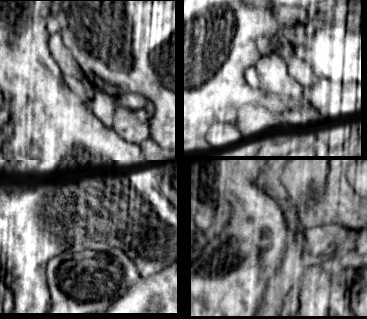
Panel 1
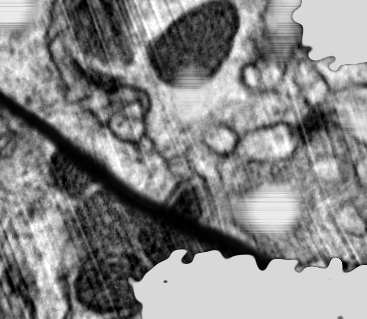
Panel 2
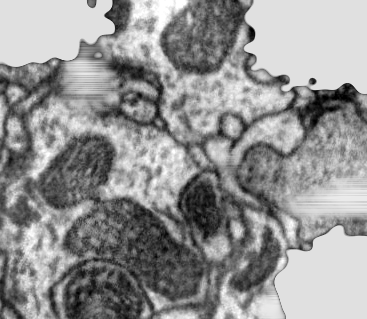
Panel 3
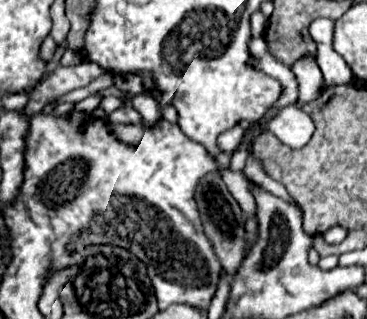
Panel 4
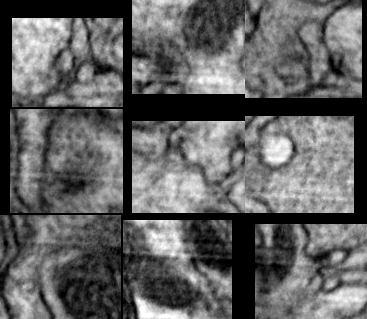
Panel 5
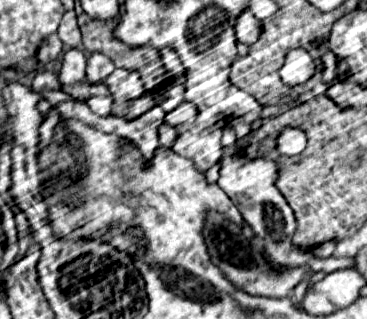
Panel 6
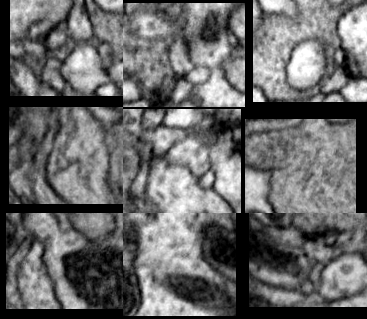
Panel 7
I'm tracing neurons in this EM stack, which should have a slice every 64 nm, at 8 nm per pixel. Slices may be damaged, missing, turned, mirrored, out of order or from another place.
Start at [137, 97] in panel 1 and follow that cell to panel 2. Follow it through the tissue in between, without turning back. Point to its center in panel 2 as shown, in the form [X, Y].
[121, 96]

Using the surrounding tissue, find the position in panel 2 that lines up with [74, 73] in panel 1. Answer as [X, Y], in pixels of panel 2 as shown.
[72, 73]

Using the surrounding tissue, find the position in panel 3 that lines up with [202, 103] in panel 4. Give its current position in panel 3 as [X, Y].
[195, 113]

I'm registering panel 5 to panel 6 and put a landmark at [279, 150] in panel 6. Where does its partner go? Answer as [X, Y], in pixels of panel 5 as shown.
[265, 159]

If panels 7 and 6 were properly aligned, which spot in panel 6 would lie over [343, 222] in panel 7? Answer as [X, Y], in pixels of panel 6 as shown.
[339, 235]

